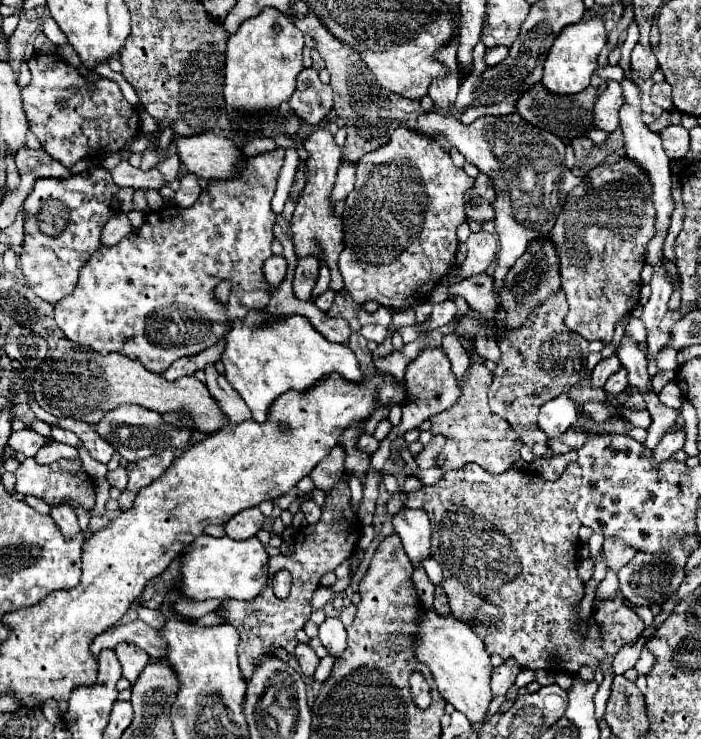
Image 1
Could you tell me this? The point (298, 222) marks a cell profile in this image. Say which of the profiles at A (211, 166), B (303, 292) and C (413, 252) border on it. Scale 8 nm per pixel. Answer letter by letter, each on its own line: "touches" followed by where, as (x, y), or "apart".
A: apart
B: touches (311, 257)
C: touches (340, 254)

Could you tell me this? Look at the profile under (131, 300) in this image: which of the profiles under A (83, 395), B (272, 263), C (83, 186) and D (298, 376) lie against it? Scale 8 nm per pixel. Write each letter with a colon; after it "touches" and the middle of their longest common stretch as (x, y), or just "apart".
A: touches (111, 353)
B: touches (263, 273)
C: touches (78, 275)
D: touches (241, 320)

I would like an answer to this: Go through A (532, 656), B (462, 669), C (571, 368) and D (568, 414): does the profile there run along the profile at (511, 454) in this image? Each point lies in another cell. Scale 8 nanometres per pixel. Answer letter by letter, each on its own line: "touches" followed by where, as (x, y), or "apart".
A: touches (480, 467)
B: apart
C: touches (501, 415)
D: apart

